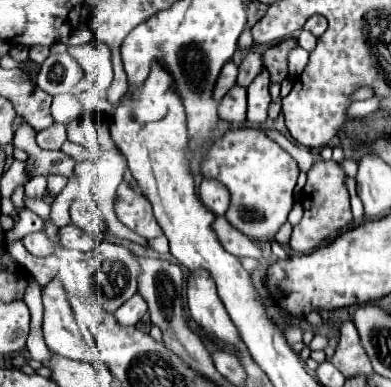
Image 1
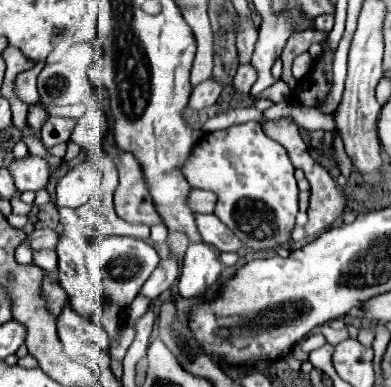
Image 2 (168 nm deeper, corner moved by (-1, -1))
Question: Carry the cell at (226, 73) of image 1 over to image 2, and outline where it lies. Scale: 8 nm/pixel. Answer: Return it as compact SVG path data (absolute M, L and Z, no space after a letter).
M208 78L208 80L200 82L200 84L192 90L190 106L188 106L188 108L192 108L192 110L202 110L202 108L206 108L206 106L212 106L212 104L218 100L218 96L222 94L222 88L224 88L224 86L222 86L218 80L214 80L214 78Z

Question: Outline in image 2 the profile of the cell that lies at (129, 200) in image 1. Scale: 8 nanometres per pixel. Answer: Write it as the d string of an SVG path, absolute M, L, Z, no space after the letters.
M120 150L118 174L120 182L114 192L116 214L132 224L146 224L146 226L160 224L160 216L156 214L148 188L144 186L140 164L132 158L132 154L122 154Z

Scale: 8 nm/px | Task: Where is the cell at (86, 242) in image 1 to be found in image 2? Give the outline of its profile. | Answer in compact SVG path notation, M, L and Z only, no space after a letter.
M44 228L44 230L34 230L32 234L28 234L30 246L32 250L40 250L40 248L56 248L60 242L60 234L56 234L56 230Z

